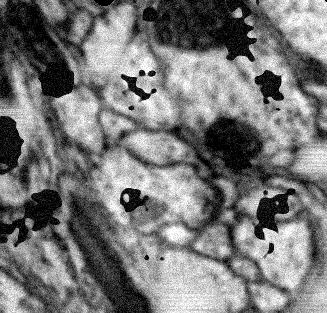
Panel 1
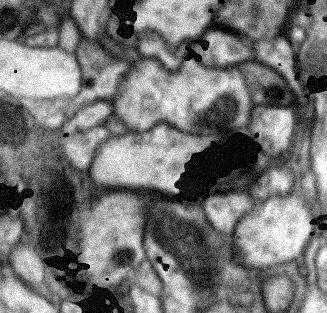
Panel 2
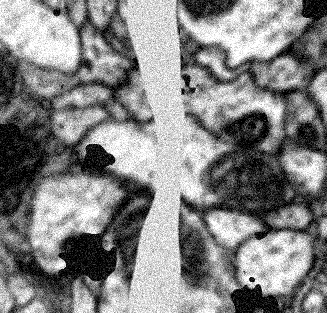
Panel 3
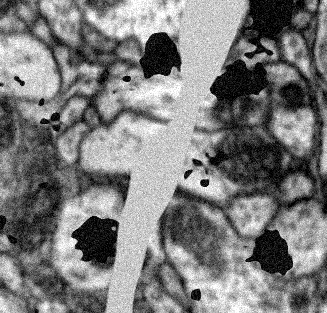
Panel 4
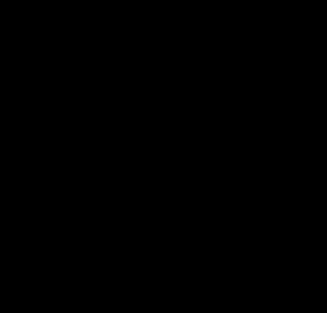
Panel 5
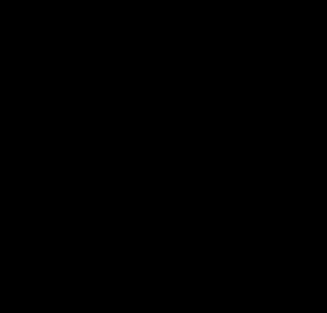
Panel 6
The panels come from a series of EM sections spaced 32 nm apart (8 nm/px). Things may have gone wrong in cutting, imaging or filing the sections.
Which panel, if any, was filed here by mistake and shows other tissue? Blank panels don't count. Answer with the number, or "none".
1

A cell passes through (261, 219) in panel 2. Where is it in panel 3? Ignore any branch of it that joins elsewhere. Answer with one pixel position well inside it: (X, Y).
(273, 264)

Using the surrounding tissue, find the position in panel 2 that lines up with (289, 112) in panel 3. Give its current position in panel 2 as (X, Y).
(252, 82)

